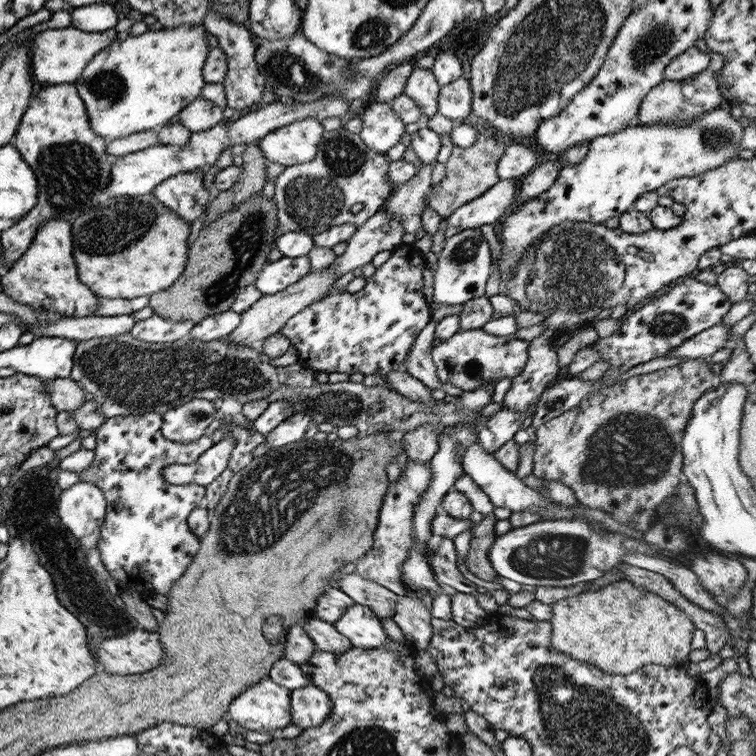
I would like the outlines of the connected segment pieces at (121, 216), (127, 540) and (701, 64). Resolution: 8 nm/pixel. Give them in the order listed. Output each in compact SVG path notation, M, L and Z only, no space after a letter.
M152 193L107 198L105 203L72 221L71 227L72 251L74 251L79 279L94 294L102 298L131 299L151 296L168 288L186 270L190 222L186 222L166 205L162 205Z
M156 413L107 418L93 432L94 461L88 469L79 473L80 481L91 482L101 488L107 500L104 524L97 544L104 568L114 578L118 588L130 588L144 599L155 593L168 596L172 585L184 574L200 548L200 538L188 528L187 518L203 503L205 487L194 483L171 486L163 479L161 470L171 464L192 464L212 445L210 436L206 435L188 444L168 440L161 433L162 425L162 415Z
M696 46L675 56L664 69L663 80L682 80L708 68L710 57Z

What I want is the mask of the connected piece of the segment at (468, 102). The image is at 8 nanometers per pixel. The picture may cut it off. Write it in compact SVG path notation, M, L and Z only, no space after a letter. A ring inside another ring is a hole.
M457 78L439 85L438 113L455 122L467 118L472 112L472 89L468 80Z

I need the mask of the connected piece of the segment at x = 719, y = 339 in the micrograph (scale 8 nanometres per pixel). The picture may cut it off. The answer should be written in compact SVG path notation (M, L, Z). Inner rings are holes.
M714 325L712 328L707 328L698 334L685 340L680 346L674 347L668 354L668 358L710 358L717 350L728 346L728 331L731 326Z

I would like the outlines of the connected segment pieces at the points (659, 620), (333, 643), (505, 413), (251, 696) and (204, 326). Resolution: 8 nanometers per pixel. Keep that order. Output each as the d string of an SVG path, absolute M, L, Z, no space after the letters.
M624 577L596 592L558 600L551 608L553 650L592 664L606 674L628 676L648 664L680 667L689 661L696 630L691 617Z
M315 616L303 628L318 650L338 655L353 648L350 640L342 636L332 624L316 619Z
M503 408L499 410L490 420L481 425L477 431L477 437L482 448L487 453L492 453L503 444L513 440L514 434L521 429L525 419L522 411Z
M263 679L230 703L227 716L242 728L273 734L292 723L290 693L272 679Z
M228 309L226 312L215 314L201 320L193 326L188 338L194 340L213 341L226 337L240 324L241 313Z

